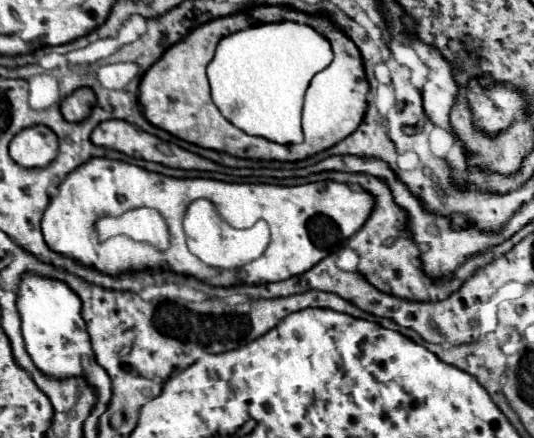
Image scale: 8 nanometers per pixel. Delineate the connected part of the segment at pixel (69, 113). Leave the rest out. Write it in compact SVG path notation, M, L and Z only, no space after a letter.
M79 88L65 100L61 100L61 114L67 122L83 122L93 106L95 106L95 94L89 88Z

